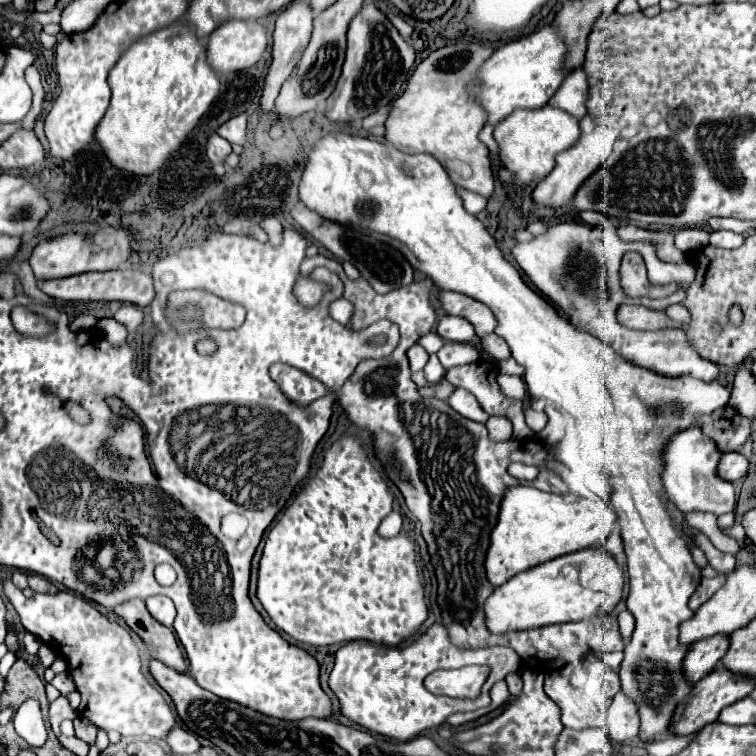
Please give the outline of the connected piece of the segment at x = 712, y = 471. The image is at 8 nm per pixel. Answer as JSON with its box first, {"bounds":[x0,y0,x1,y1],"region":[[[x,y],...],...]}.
{"bounds":[662,426,736,516],"region":[[[690,426],[682,432],[676,432],[666,442],[664,462],[662,462],[662,482],[664,490],[672,498],[672,502],[682,510],[702,510],[712,512],[716,516],[724,512],[732,512],[736,506],[736,490],[730,482],[724,482],[716,474],[716,466],[720,460],[720,452],[710,438],[706,438],[700,428]]]}

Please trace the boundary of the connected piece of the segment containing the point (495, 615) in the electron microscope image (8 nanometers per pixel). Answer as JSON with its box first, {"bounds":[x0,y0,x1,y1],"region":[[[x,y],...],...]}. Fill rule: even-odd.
{"bounds":[484,546,622,634],"region":[[[594,546],[578,550],[516,574],[506,584],[494,588],[492,596],[486,598],[484,604],[486,628],[494,634],[504,634],[512,630],[588,620],[594,614],[608,614],[620,602],[622,586],[622,568],[604,552],[604,548]]]}

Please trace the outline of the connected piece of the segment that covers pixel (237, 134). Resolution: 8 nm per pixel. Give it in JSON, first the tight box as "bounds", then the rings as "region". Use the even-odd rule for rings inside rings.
{"bounds":[218,114,246,144],"region":[[[238,114],[230,118],[226,124],[218,128],[218,134],[226,138],[230,144],[244,144],[246,140],[246,114]]]}

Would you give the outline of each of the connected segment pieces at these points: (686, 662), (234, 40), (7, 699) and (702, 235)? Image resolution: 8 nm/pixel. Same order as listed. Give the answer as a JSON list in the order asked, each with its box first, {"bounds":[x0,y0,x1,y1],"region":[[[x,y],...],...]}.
[{"bounds":[682,636,728,684],"region":[[[712,636],[692,644],[682,660],[682,672],[690,684],[696,684],[700,678],[718,668],[722,656],[728,650],[728,636]]]},{"bounds":[206,20,268,74],"region":[[[230,20],[218,26],[206,44],[206,60],[218,74],[254,66],[268,46],[264,26],[256,20]]]},{"bounds":[2,662,48,712],"region":[[[16,662],[10,668],[8,684],[6,684],[6,690],[2,692],[2,702],[4,702],[4,706],[18,710],[18,706],[26,698],[38,698],[40,704],[42,704],[42,710],[48,712],[44,682],[36,676],[36,672],[32,670],[32,666],[28,662]]]},{"bounds":[674,228,710,252],"region":[[[692,228],[692,230],[676,232],[674,242],[676,242],[676,248],[682,252],[696,252],[698,248],[708,246],[708,238],[710,238],[710,234],[706,230]]]}]

